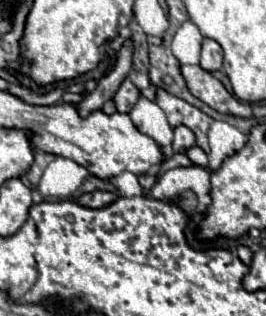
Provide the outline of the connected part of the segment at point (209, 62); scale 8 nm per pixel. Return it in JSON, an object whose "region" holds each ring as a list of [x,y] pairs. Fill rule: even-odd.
{"region":[[[204,39],[202,41],[200,67],[210,71],[210,73],[222,69],[222,47],[216,41],[212,41],[212,39]]]}

